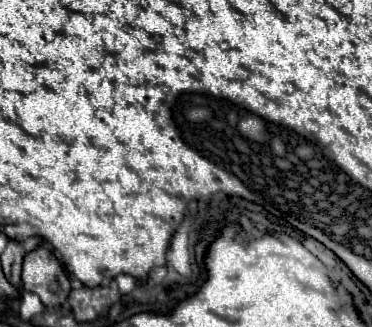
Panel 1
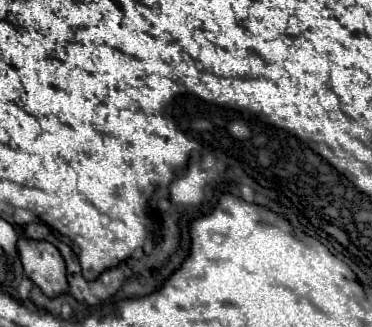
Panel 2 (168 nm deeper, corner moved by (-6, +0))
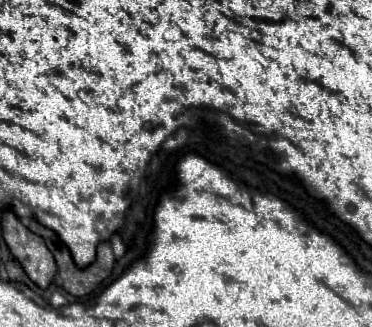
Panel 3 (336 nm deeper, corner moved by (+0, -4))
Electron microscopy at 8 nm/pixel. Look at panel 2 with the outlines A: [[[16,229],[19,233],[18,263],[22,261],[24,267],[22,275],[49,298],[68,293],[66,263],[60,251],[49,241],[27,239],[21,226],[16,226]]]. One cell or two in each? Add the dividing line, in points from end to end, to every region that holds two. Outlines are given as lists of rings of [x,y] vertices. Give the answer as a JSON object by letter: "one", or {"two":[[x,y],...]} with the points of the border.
{"A":"one"}

